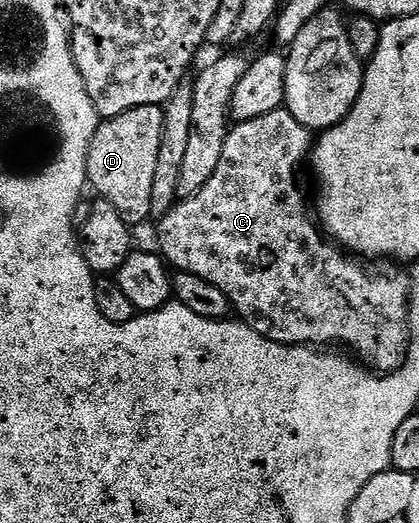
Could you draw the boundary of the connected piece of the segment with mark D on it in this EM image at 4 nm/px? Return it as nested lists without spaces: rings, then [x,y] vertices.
[[[161,105],[138,106],[126,114],[101,119],[90,142],[87,183],[96,187],[95,195],[110,202],[130,226],[137,226],[152,216],[150,186],[158,166],[158,146],[162,146],[164,109]]]

